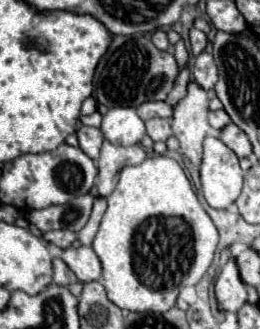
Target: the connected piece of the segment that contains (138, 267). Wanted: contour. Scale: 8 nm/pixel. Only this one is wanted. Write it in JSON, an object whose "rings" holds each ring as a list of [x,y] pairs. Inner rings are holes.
{"rings":[[[154,155],[140,165],[124,167],[114,193],[108,197],[108,209],[102,217],[92,249],[102,263],[102,285],[108,299],[124,311],[166,313],[176,305],[178,291],[184,285],[196,285],[208,271],[218,245],[218,231],[202,209],[182,167],[166,157]]]}

